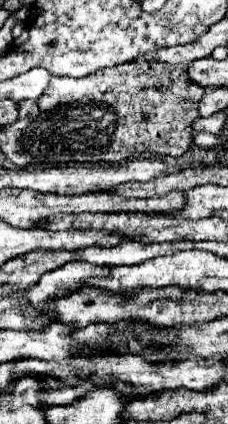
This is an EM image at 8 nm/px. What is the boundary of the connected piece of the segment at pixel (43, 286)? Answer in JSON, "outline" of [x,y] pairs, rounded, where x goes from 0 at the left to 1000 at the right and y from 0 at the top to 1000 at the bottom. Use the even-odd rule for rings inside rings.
{"outline":[[[303,616],[259,634],[206,639],[180,658],[118,682],[110,705],[136,719],[162,719],[206,705],[294,700],[346,686],[399,653],[469,653],[487,644],[478,625],[408,625],[390,616]]]}

